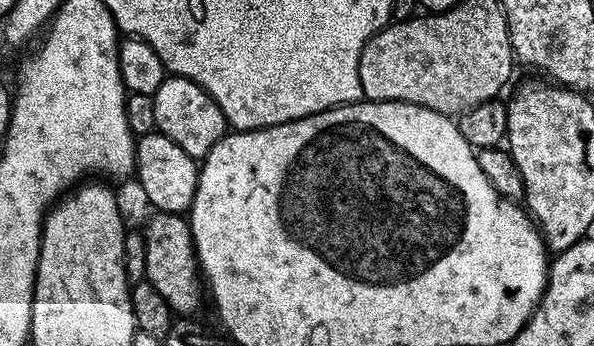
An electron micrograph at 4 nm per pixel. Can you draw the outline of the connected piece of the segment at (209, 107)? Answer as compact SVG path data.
M169 76L161 88L157 88L150 102L151 114L155 117L154 129L173 140L177 148L189 152L193 159L206 158L208 152L228 133L227 117L221 108L196 82L188 78Z

